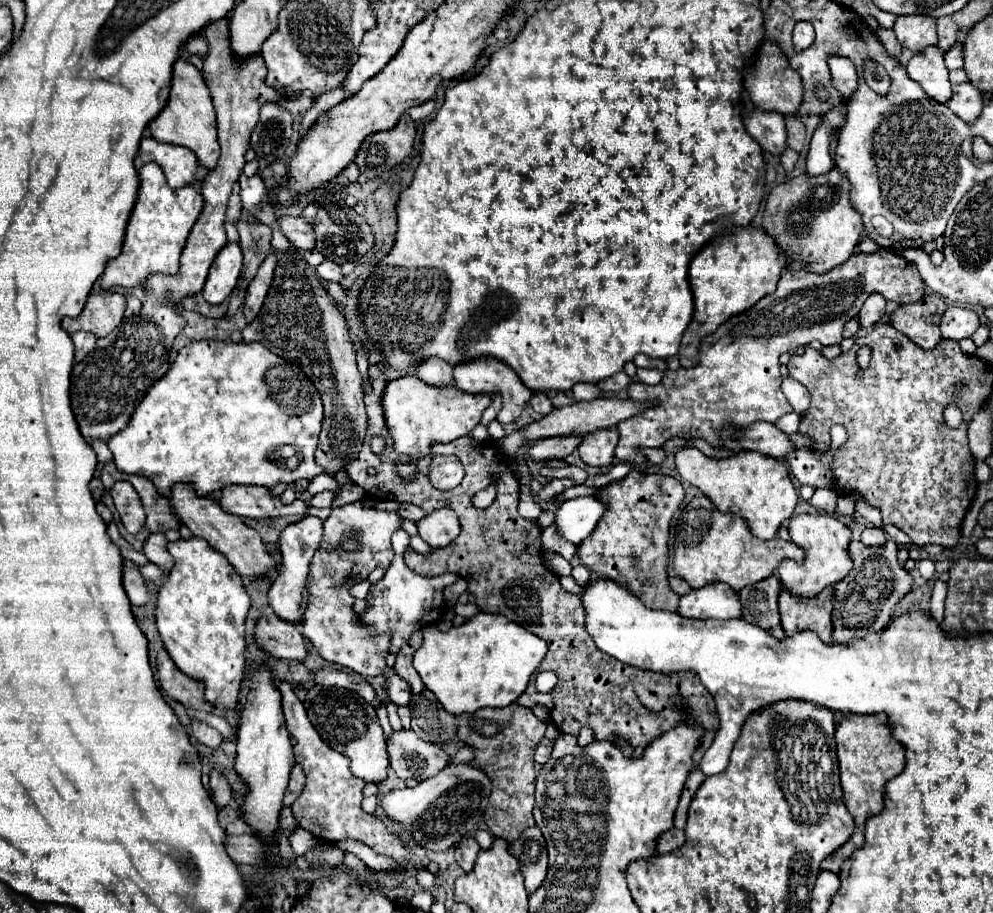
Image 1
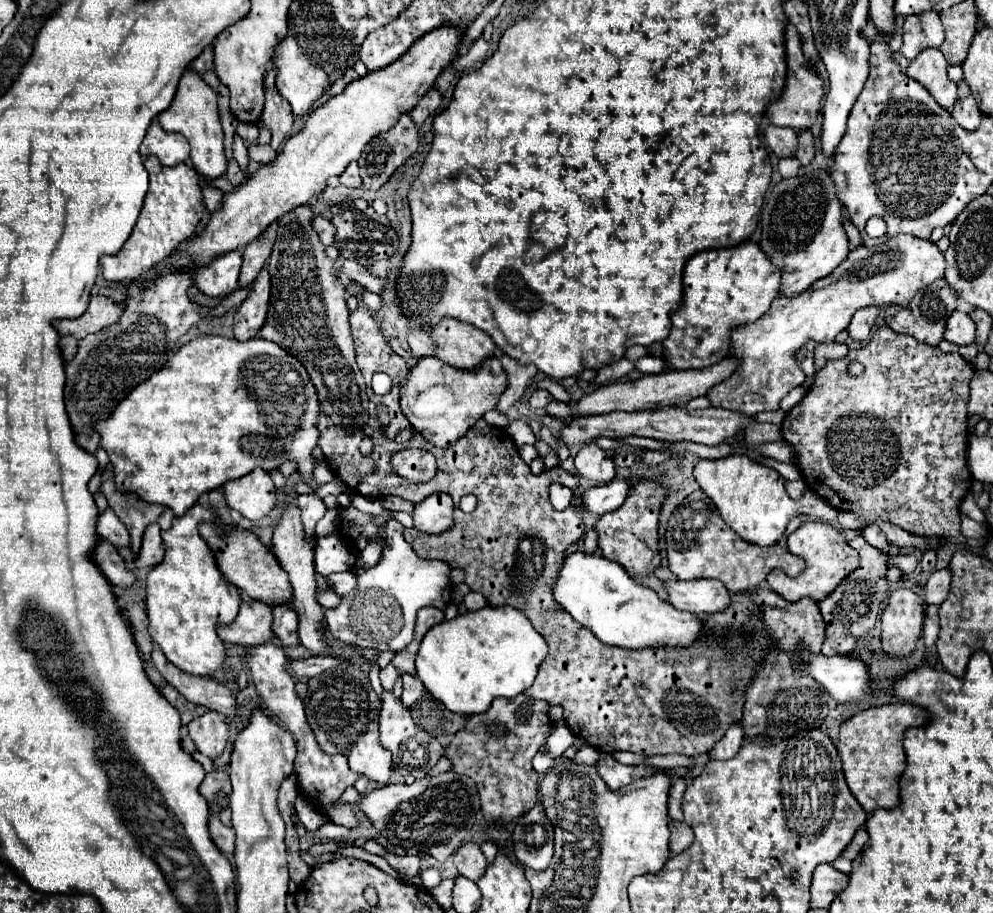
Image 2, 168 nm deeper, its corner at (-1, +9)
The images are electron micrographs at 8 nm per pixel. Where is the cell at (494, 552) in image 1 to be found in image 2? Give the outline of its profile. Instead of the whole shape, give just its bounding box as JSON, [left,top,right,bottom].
[318,307,824,757]

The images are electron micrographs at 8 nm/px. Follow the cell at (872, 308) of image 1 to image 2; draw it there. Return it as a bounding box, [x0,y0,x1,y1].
[846,307,878,341]

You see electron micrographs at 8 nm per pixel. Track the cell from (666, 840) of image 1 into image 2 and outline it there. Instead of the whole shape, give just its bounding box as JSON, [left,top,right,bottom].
[670,821,694,855]

